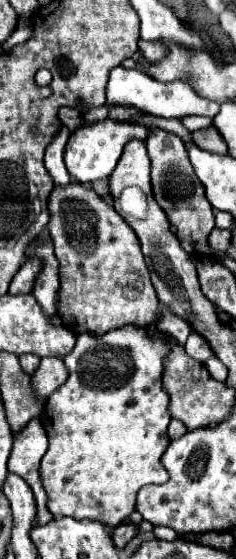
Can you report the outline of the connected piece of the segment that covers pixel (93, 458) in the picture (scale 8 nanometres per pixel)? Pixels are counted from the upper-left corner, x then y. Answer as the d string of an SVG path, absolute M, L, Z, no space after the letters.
M123 326L117 330L111 330L103 336L95 336L89 332L83 332L77 336L77 344L75 348L63 358L67 370L69 370L69 378L67 382L55 390L45 404L43 410L43 426L47 430L49 436L49 450L41 460L41 480L43 480L43 488L49 496L47 500L47 508L53 516L71 516L77 520L101 520L107 526L115 528L117 524L121 524L125 518L131 516L131 512L135 510L135 498L137 492L147 486L147 484L163 484L169 480L167 470L161 464L161 454L167 450L169 446L169 436L167 436L167 426L171 422L171 414L169 414L169 394L163 388L163 360L169 356L171 350L171 342L167 338L155 338L149 334L149 326Z

